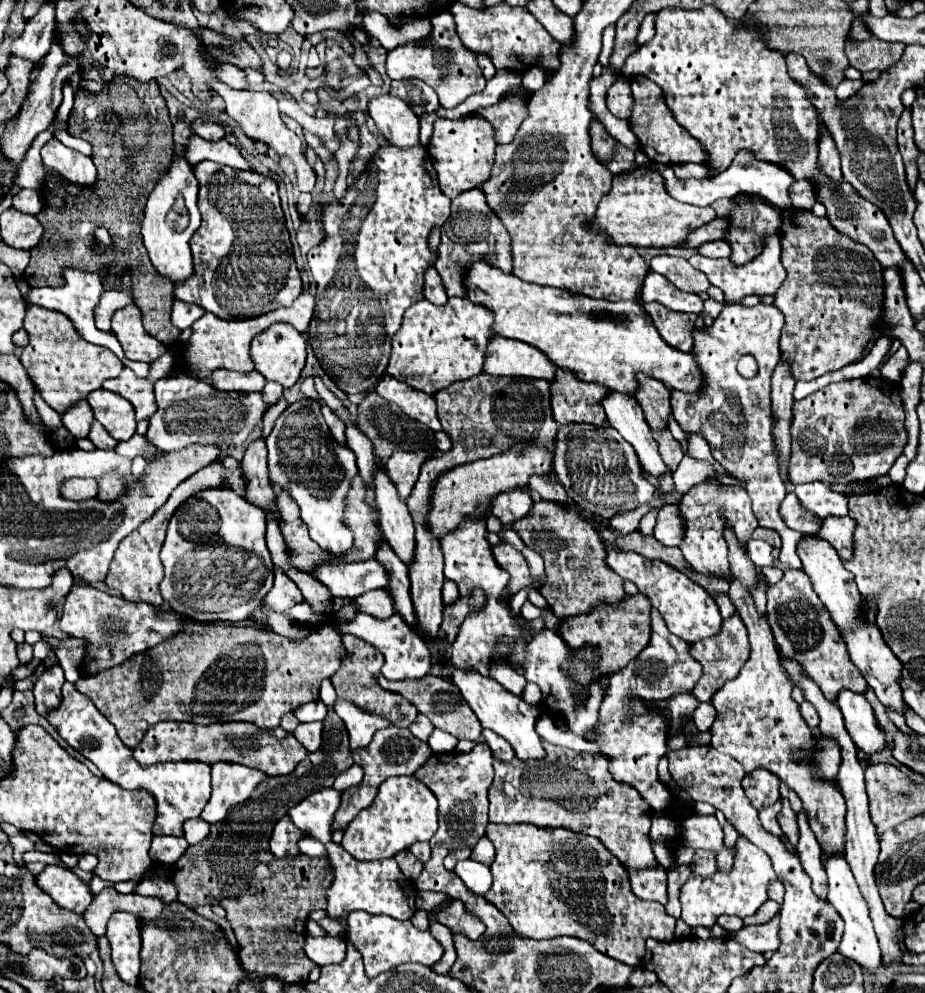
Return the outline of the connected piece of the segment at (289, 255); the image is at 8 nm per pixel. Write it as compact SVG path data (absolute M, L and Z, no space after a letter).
M201 161L193 167L199 181L201 225L191 237L195 275L185 285L175 287L175 297L201 305L205 311L221 319L249 319L279 307L291 307L301 295L301 277L295 267L289 231L279 203L277 183L255 171L239 171L213 161Z

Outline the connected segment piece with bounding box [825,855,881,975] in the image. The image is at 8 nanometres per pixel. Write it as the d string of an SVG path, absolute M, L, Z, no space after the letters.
M843 855L827 857L825 871L827 871L827 877L829 877L829 895L827 895L827 899L833 903L833 907L839 911L839 915L845 921L845 935L841 939L839 953L853 959L855 963L859 963L865 969L867 975L875 975L879 965L881 965L881 949L879 949L879 943L877 943L877 935L875 935L873 921L869 917L869 911L867 911L865 899L859 893L859 887L855 883L855 877L853 877L853 873L851 873Z

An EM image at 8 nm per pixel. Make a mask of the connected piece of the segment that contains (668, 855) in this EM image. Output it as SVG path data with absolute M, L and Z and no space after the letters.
M658 843L651 844L651 847L657 861L665 869L669 870L670 867L674 867L676 865L673 854L669 851L669 849L663 847L662 845L659 845Z

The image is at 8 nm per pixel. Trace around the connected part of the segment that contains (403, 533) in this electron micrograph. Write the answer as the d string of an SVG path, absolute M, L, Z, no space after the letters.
M383 469L375 475L375 493L377 493L377 507L381 509L381 531L387 537L391 549L397 557L407 565L413 567L415 559L415 525L407 503L397 497L395 485L383 473Z

